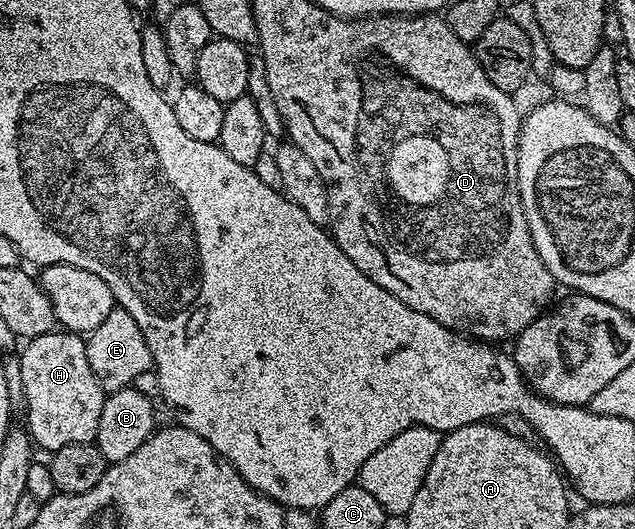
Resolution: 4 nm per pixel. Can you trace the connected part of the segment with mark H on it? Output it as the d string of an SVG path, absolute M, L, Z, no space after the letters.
M54 330L36 336L24 347L20 349L21 388L29 411L27 431L34 445L52 454L63 446L94 443L106 393L87 362L85 340L75 332Z

